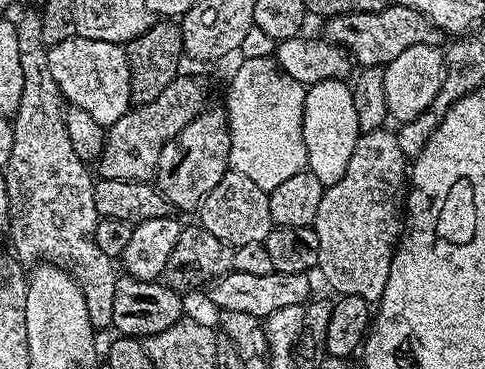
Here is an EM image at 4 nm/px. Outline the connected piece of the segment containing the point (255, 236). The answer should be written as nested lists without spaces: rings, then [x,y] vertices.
[[[231,170],[224,175],[222,182],[218,182],[218,186],[214,186],[214,190],[210,190],[210,194],[206,194],[206,198],[200,203],[198,215],[199,227],[210,230],[214,238],[232,245],[233,249],[251,243],[263,243],[274,227],[268,193],[262,190],[262,186],[250,182],[246,174]]]

